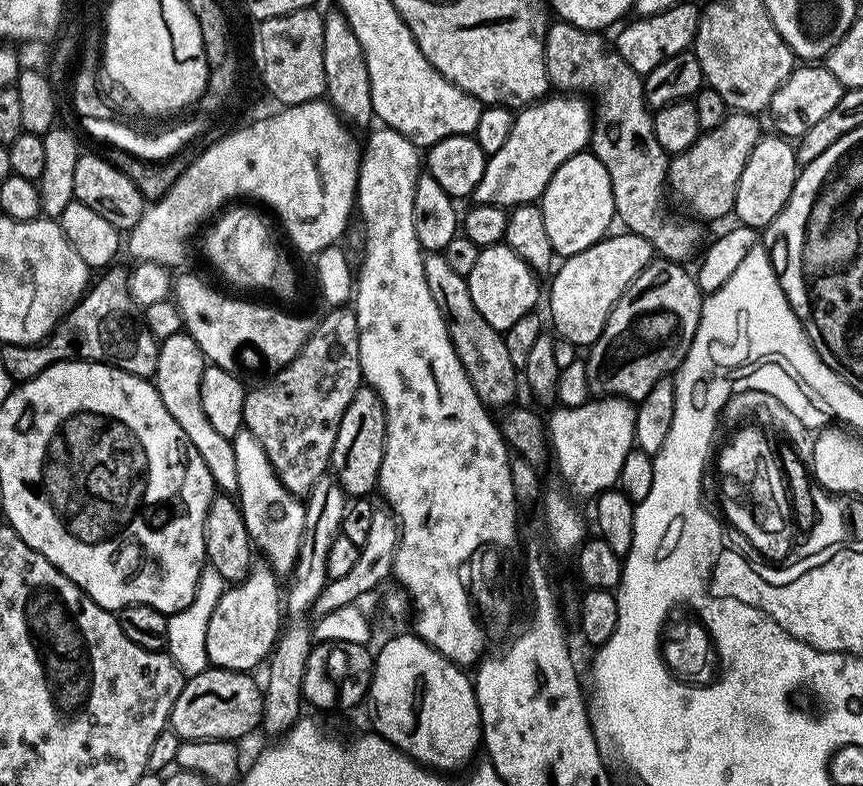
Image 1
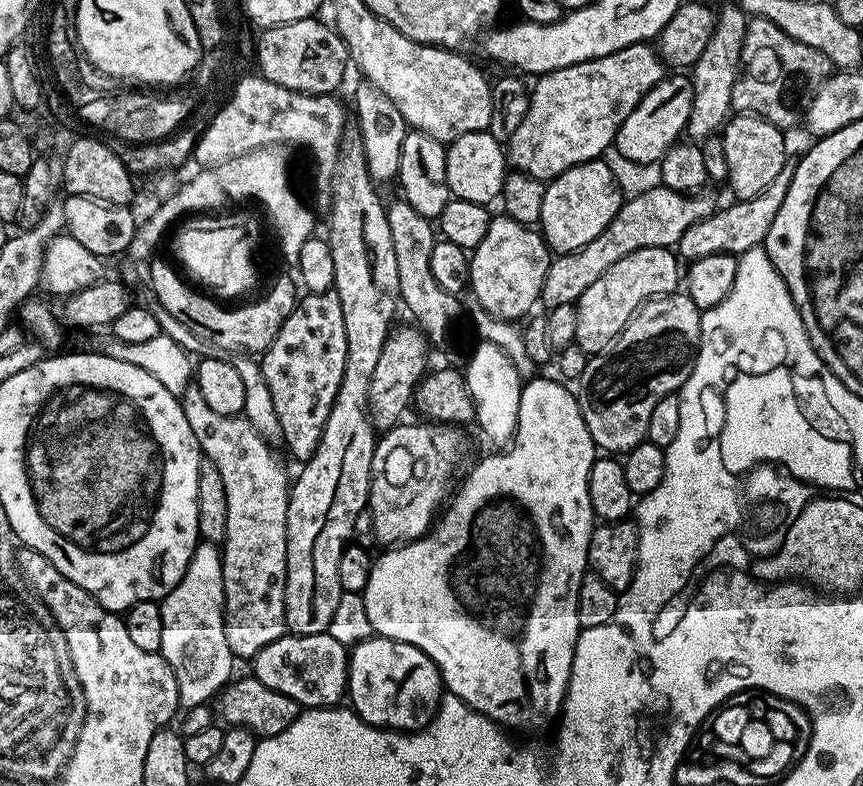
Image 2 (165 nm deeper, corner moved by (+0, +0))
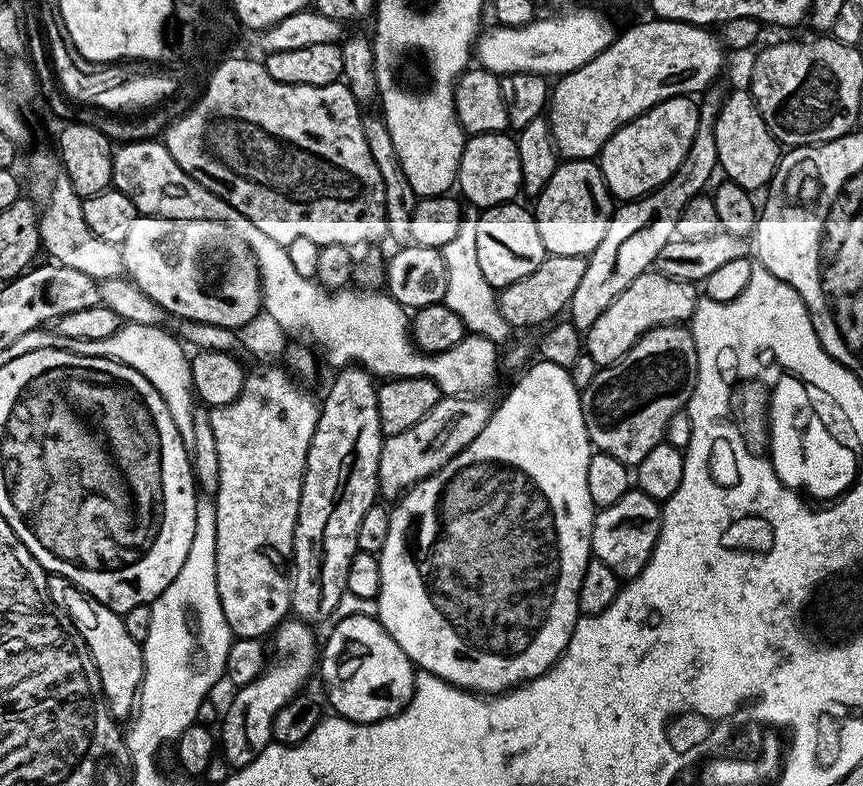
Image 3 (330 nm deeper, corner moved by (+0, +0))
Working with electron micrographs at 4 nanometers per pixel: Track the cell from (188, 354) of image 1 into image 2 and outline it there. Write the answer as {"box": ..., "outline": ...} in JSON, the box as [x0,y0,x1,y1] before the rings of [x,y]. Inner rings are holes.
{"box":[179,382,290,658],"outline":[[[194,382],[189,383],[179,397],[182,410],[186,414],[186,422],[190,422],[190,430],[194,430],[194,438],[198,442],[201,453],[209,460],[214,462],[214,466],[218,466],[218,474],[222,474],[222,482],[226,486],[226,534],[222,545],[222,582],[224,583],[224,598],[222,607],[224,610],[224,633],[226,634],[226,646],[230,646],[233,657],[251,658],[258,654],[258,650],[262,650],[262,646],[270,646],[270,642],[274,642],[278,637],[285,635],[286,625],[284,623],[284,599],[286,598],[286,546],[288,545],[288,494],[290,491],[290,476],[284,473],[282,465],[276,461],[276,456],[271,452],[269,441],[263,440],[254,426],[250,426],[250,422],[245,416],[227,416],[226,414],[214,414],[214,410],[210,410],[210,406],[206,406],[206,398],[202,398],[202,390]]]}

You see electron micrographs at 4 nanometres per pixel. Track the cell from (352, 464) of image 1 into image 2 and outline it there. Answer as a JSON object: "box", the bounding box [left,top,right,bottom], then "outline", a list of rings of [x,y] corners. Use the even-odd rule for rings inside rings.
{"box":[368,326,430,433],"outline":[[[396,326],[389,331],[388,340],[382,346],[382,355],[374,366],[374,374],[370,374],[368,390],[368,421],[377,433],[389,432],[405,419],[404,411],[413,403],[416,386],[424,379],[429,367],[428,352],[430,353],[428,338],[419,328]]]}

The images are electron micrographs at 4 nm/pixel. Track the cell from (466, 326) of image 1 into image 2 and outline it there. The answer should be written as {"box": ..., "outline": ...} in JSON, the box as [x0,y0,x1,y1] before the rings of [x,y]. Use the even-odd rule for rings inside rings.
{"box":[387,198,466,348],"outline":[[[397,198],[387,205],[390,222],[390,238],[394,242],[394,259],[398,262],[398,290],[400,304],[408,307],[415,327],[428,338],[429,345],[436,348],[452,348],[456,344],[456,324],[465,323],[466,308],[460,305],[460,296],[450,294],[438,286],[434,273],[430,270],[430,254],[438,239],[437,229],[427,216],[418,214],[414,206],[403,198]]]}

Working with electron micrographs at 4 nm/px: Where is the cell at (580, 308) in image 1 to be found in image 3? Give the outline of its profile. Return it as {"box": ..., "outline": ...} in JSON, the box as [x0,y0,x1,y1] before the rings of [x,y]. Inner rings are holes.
{"box":[582,270,698,366],"outline":[[[655,270],[638,274],[638,278],[634,278],[634,282],[630,282],[630,286],[626,286],[626,290],[622,290],[622,294],[618,294],[610,306],[606,306],[598,322],[594,322],[594,326],[590,326],[583,337],[582,344],[587,356],[594,358],[597,366],[615,364],[650,329],[659,324],[684,324],[691,321],[697,299],[698,288],[691,280],[670,278]]]}

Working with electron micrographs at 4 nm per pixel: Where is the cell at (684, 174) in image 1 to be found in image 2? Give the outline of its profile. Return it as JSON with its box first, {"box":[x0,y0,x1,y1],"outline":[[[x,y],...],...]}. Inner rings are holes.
{"box":[539,186,714,309],"outline":[[[663,186],[655,187],[648,188],[629,200],[627,197],[621,203],[618,214],[614,214],[606,230],[602,230],[602,234],[594,238],[594,242],[582,246],[576,252],[559,253],[549,263],[539,299],[545,309],[557,308],[563,304],[575,305],[582,290],[602,278],[602,274],[606,274],[606,270],[610,270],[610,266],[614,266],[618,258],[626,258],[626,254],[634,254],[634,250],[672,248],[679,245],[682,234],[686,234],[690,226],[694,226],[699,220],[705,220],[714,211],[711,198],[700,196],[704,194],[685,194]]]}

